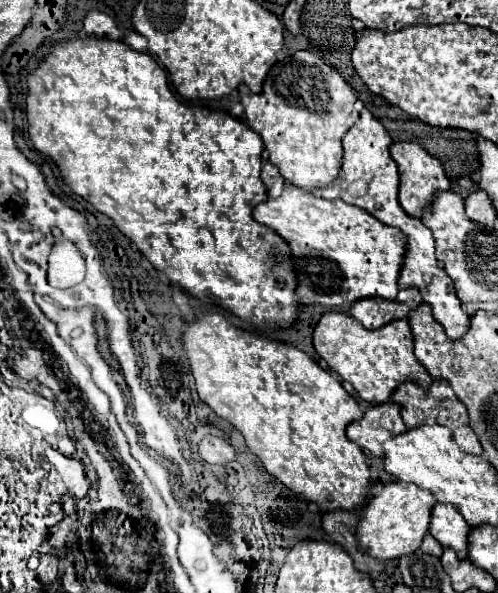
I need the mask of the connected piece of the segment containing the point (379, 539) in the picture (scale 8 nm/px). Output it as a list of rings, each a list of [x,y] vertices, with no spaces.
[[[393,481],[387,483],[379,495],[371,497],[371,501],[365,505],[361,513],[359,523],[359,545],[363,549],[371,551],[377,559],[399,559],[403,555],[411,555],[421,547],[423,537],[429,531],[431,511],[435,507],[435,497],[427,493],[425,489],[419,489],[413,483],[407,481]]]

